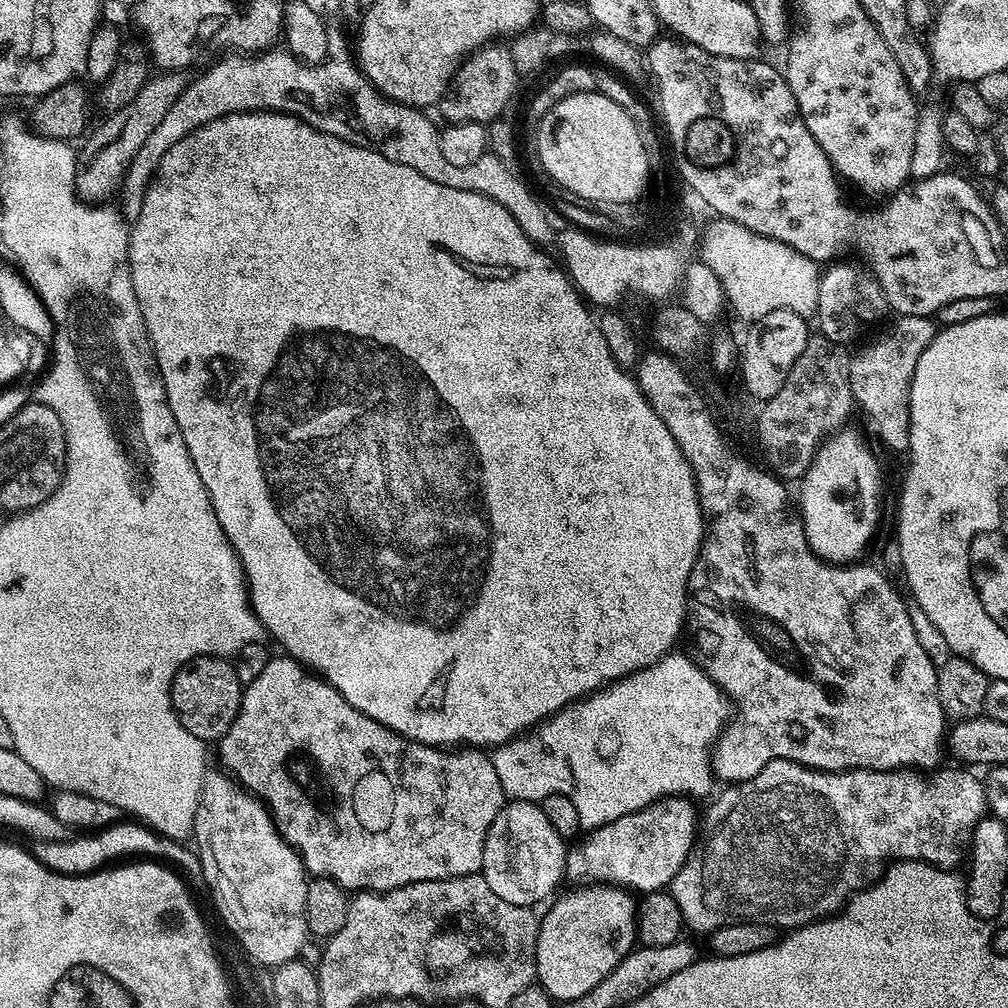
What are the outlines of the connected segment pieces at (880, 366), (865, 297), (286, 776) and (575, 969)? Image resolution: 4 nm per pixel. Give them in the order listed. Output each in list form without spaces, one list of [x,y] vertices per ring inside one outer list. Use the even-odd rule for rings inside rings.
[[[897,315],[896,321],[877,340],[851,353],[850,390],[858,416],[888,448],[900,454],[910,446],[910,390],[918,358],[936,337],[938,325],[932,316]]]
[[[832,262],[827,265],[823,269],[821,278],[820,278],[820,289],[818,290],[818,310],[816,311],[816,316],[818,317],[818,321],[820,320],[820,332],[819,335],[823,337],[825,340],[829,340],[830,342],[834,342],[835,344],[843,344],[845,346],[851,345],[851,340],[856,340],[860,335],[863,334],[867,328],[872,328],[876,323],[879,322],[880,319],[883,318],[884,315],[889,315],[890,309],[888,306],[888,299],[886,298],[886,294],[882,290],[882,286],[879,281],[876,280],[875,276],[867,267],[859,268],[856,264],[840,264],[844,262]]]
[[[287,654],[273,655],[266,662],[262,674],[254,682],[243,685],[240,709],[230,726],[230,730],[218,742],[223,771],[241,788],[250,792],[263,802],[271,813],[280,837],[289,844],[304,863],[305,869],[313,877],[332,880],[338,887],[349,893],[389,892],[407,884],[426,882],[427,880],[449,880],[463,876],[475,876],[482,866],[482,850],[486,846],[486,834],[504,809],[506,797],[502,782],[498,782],[498,770],[494,770],[491,755],[484,750],[445,750],[440,746],[419,744],[399,736],[394,730],[374,722],[366,714],[354,710],[334,686],[305,669],[303,664]]]
[[[580,886],[576,892],[568,892],[545,916],[540,920],[540,933],[538,934],[538,942],[536,943],[536,980],[543,988],[552,996],[553,1001],[573,1000],[574,998],[582,998],[582,994],[590,994],[590,990],[594,990],[594,986],[598,986],[598,982],[602,982],[602,978],[606,978],[606,974],[610,974],[610,970],[614,970],[614,966],[618,966],[618,962],[624,956],[632,951],[637,943],[637,901],[634,899],[633,893],[623,890],[615,886]]]

